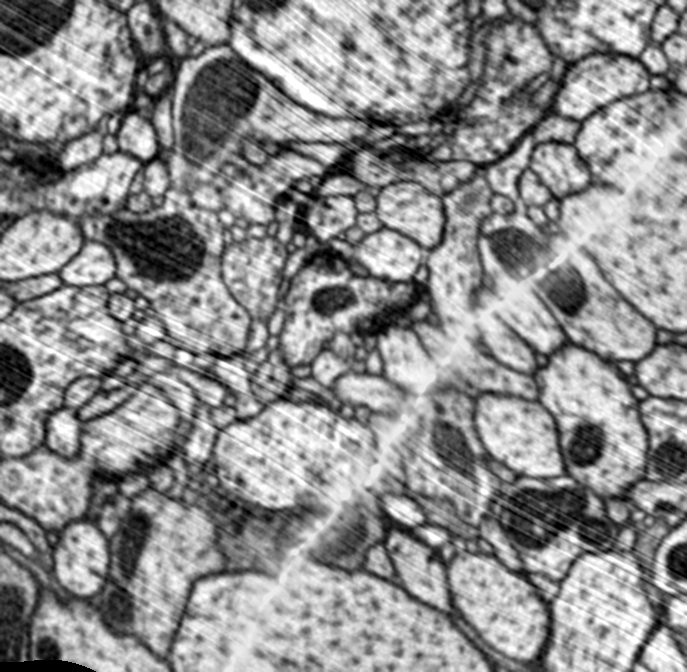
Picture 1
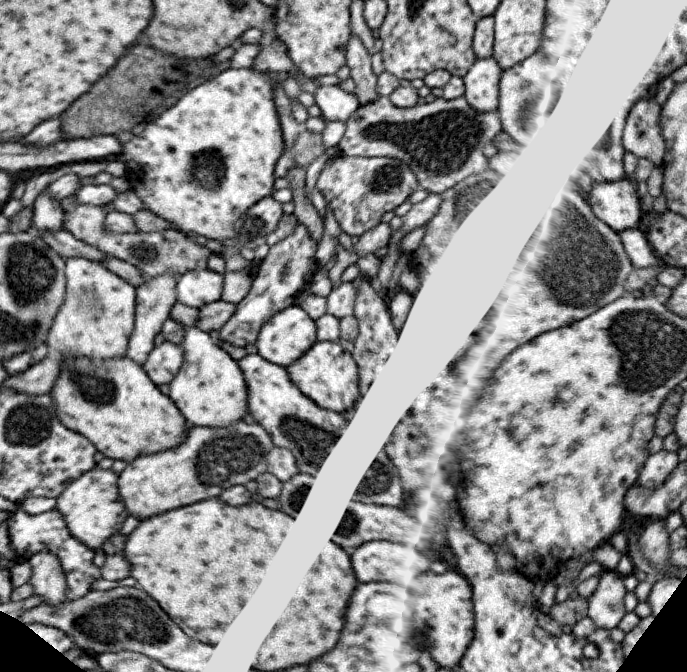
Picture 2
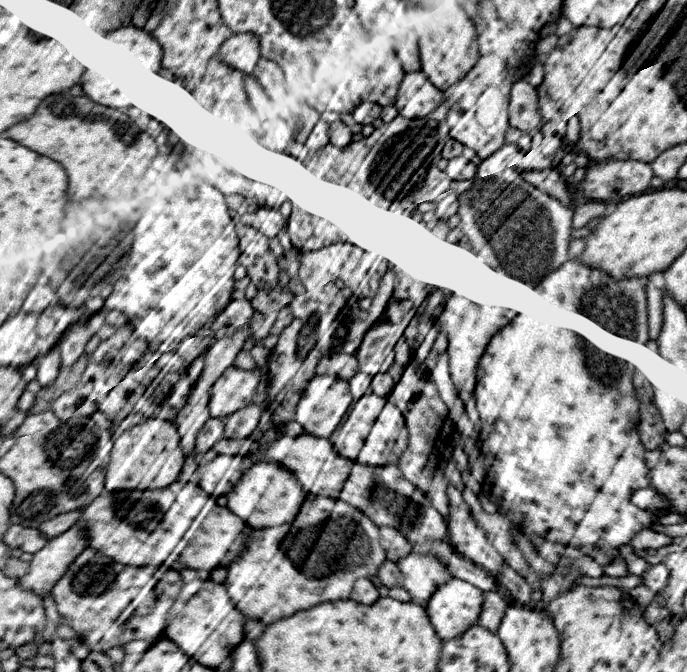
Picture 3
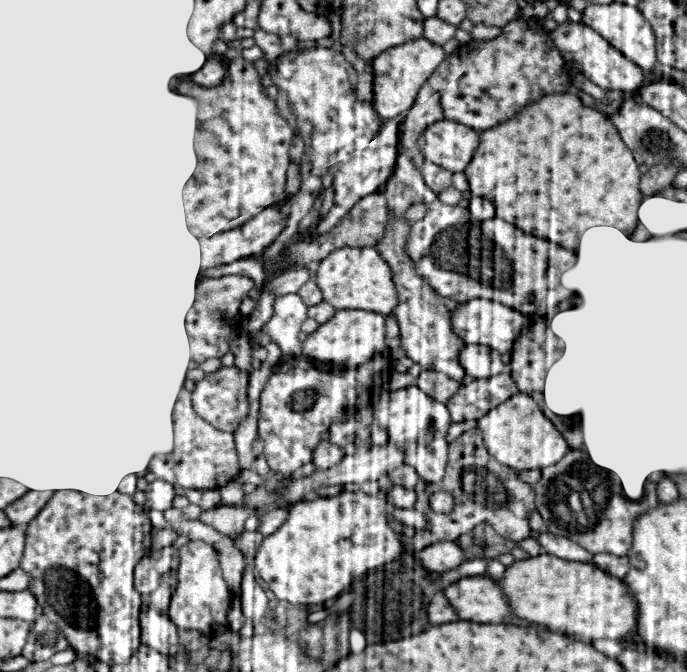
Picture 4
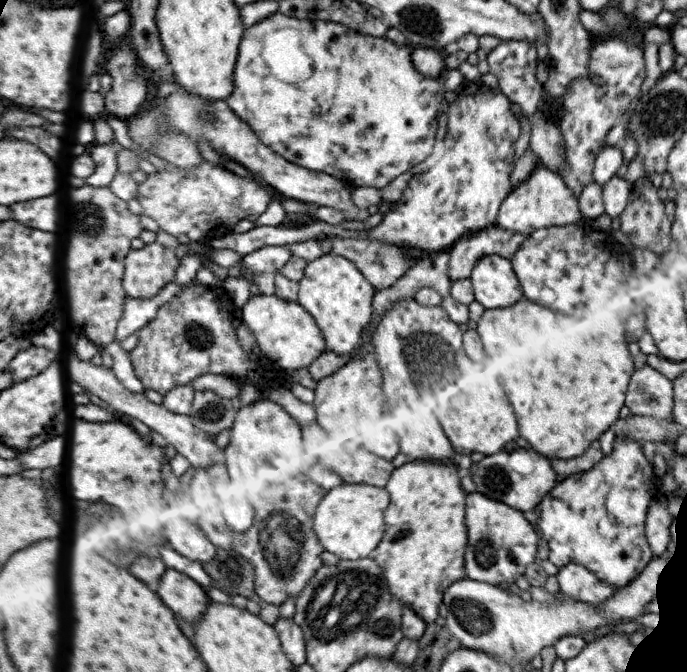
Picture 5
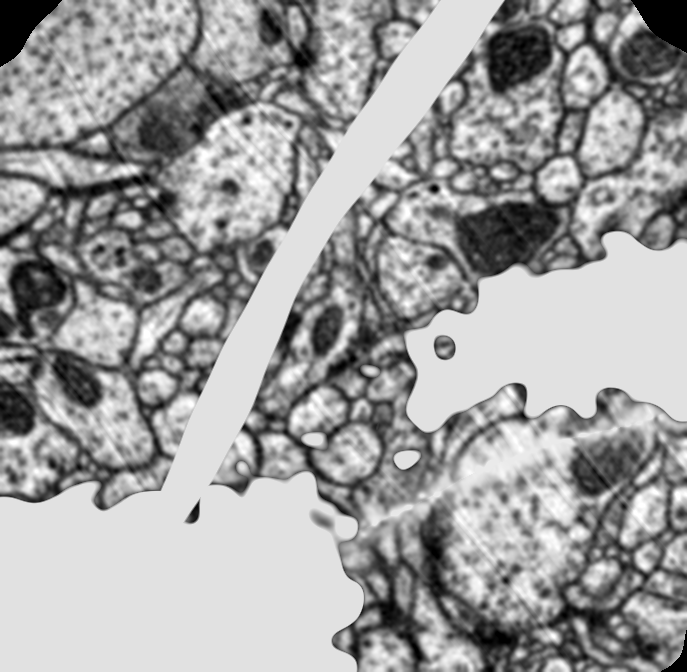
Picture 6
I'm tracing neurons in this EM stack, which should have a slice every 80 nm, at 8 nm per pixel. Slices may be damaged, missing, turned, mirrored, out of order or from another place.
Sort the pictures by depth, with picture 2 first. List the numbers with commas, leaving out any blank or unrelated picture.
2, 6, 3, 1, 4, 5

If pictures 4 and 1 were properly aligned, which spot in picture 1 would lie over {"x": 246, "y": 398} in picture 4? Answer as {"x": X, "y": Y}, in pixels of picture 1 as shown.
{"x": 272, "y": 279}

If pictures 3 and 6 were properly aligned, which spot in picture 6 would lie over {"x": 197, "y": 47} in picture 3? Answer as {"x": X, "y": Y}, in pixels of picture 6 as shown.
{"x": 349, "y": 5}

